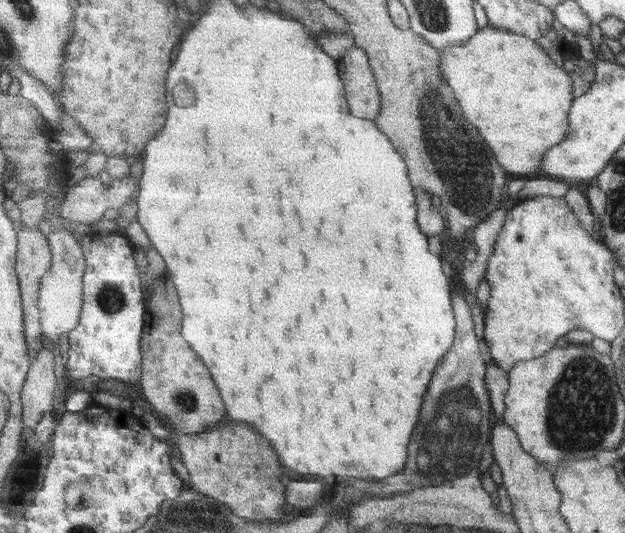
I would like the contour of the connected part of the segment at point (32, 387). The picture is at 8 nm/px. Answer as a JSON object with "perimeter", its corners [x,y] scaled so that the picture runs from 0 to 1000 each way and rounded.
{"perimeter":[[[69,655],[62,668],[50,677],[48,696],[37,726],[37,795],[42,803],[54,803],[62,795],[74,773],[85,771],[85,756],[91,728],[91,705],[88,705],[88,683],[85,660]]]}

